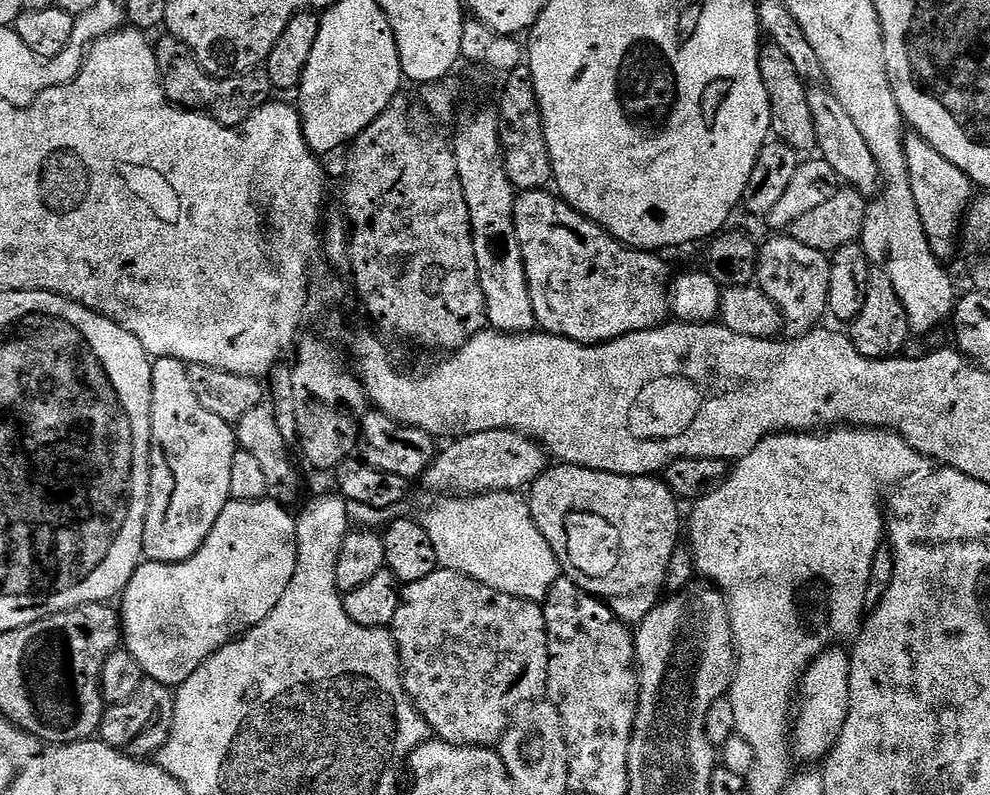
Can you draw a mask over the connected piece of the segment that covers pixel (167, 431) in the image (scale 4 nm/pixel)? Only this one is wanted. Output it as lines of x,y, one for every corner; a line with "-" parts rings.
159,358
152,366
152,473
143,559
154,564
177,564
191,558
206,542
214,522
218,522
218,514
232,499
230,465
238,450
236,434
231,423
202,406
194,394
188,367
174,358

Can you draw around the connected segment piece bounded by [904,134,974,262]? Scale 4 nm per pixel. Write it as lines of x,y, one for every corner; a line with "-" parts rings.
915,134
905,135
904,149
906,150
906,166
908,167
908,177
910,178
910,190
914,194
914,202
918,206
918,218
922,222
922,230
930,242
930,250
936,255
936,259
941,262
948,262
952,255
957,255
958,241
962,236
962,225
968,215
968,209
974,199
974,185
972,180
954,162
942,158
930,142
926,142
922,137

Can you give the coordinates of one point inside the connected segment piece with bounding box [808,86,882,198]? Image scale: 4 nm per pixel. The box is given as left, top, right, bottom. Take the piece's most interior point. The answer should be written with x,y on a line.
838,141

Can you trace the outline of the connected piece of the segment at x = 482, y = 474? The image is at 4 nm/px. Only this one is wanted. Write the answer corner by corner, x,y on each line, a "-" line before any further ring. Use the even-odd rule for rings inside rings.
490,430
482,434
461,436
453,439
449,444
452,445
444,453
441,451
435,457
422,477
423,483
426,482
430,487
444,492
440,494
448,498
457,496
483,496
485,492
520,492
531,487
548,468
548,455
541,445
516,431

